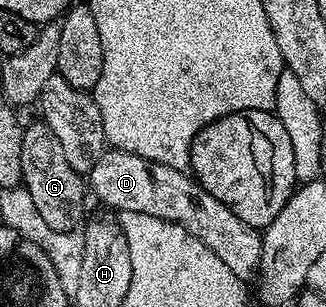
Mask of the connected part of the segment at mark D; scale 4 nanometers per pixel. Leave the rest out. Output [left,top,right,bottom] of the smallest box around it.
[89,150,263,281]

